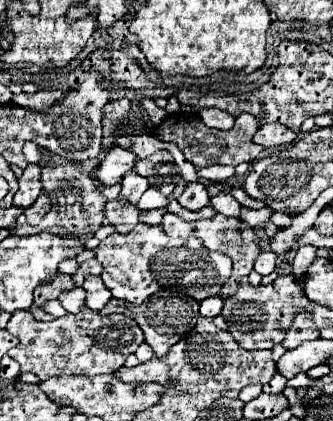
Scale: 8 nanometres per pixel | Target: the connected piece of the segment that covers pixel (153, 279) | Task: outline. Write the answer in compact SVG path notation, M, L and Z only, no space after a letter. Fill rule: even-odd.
M138 224L130 234L112 234L106 240L100 242L100 246L94 250L98 262L102 262L104 272L102 280L106 288L112 292L114 298L122 298L132 304L142 304L148 296L158 292L160 288L188 288L188 296L194 296L198 302L218 296L222 286L232 274L232 260L226 254L220 252L182 252L182 250L170 250L170 238L164 234L162 226L148 226Z

